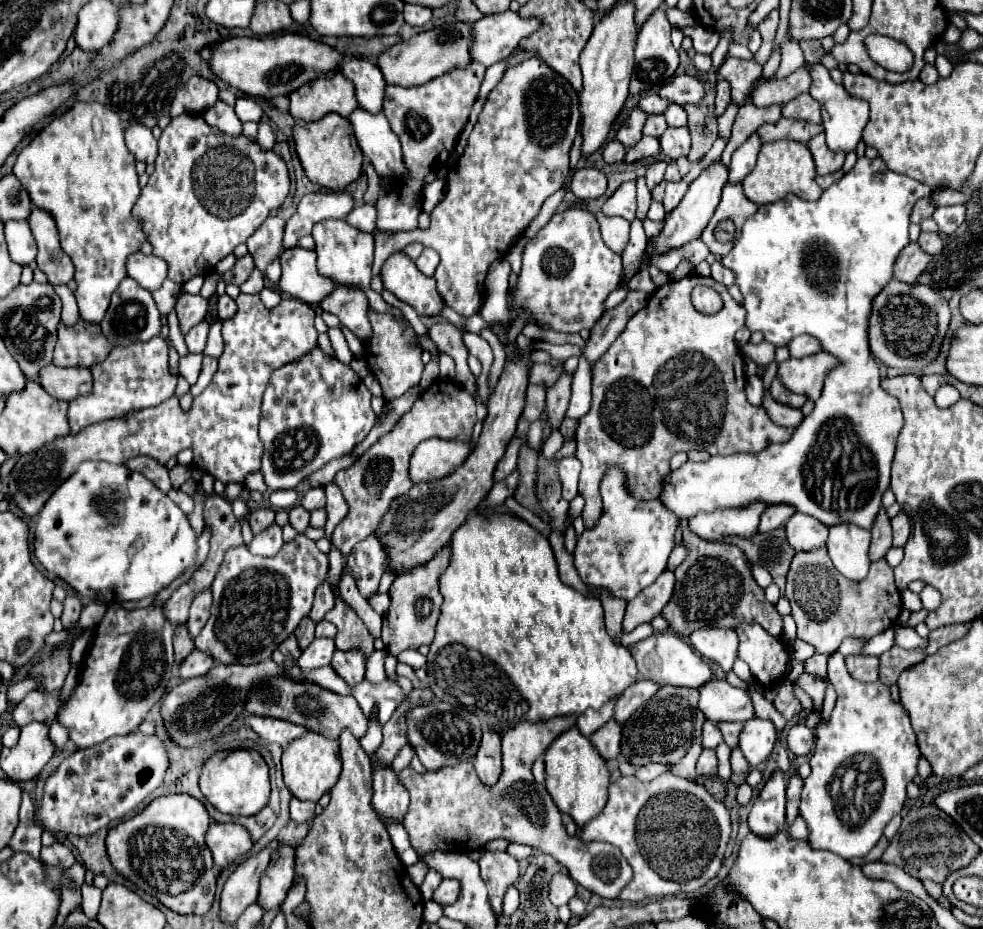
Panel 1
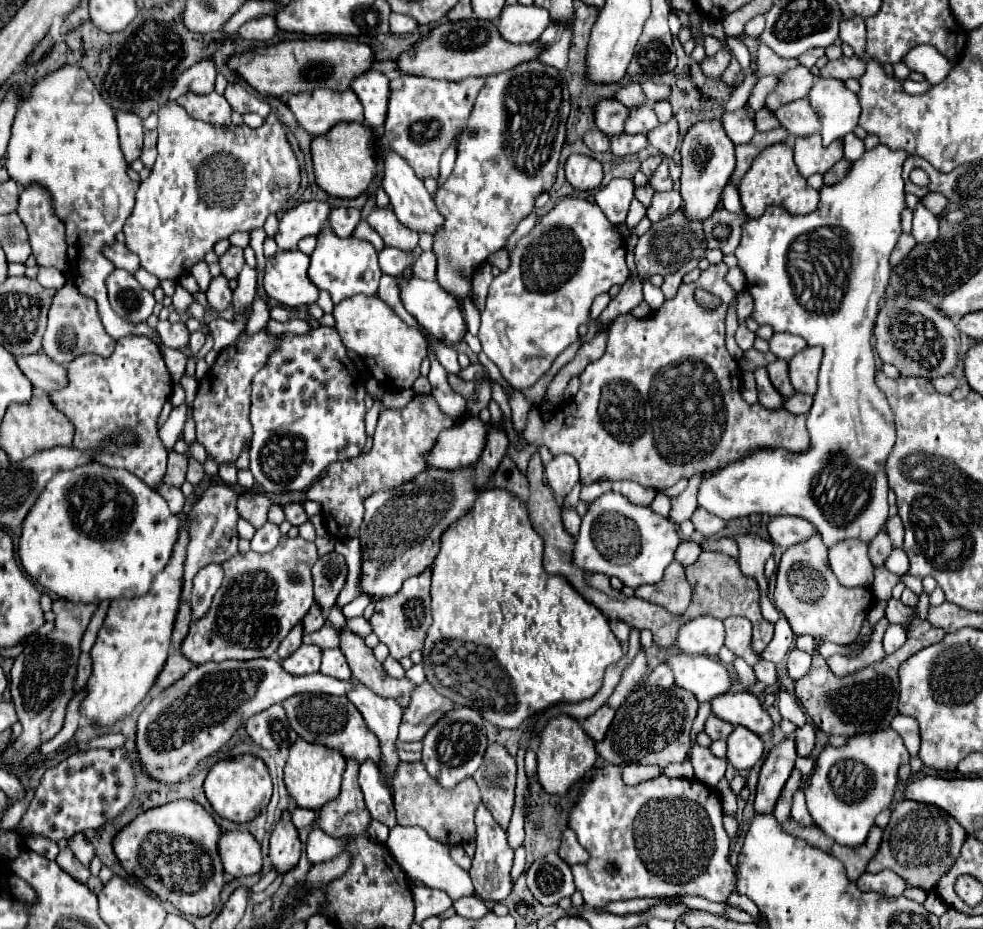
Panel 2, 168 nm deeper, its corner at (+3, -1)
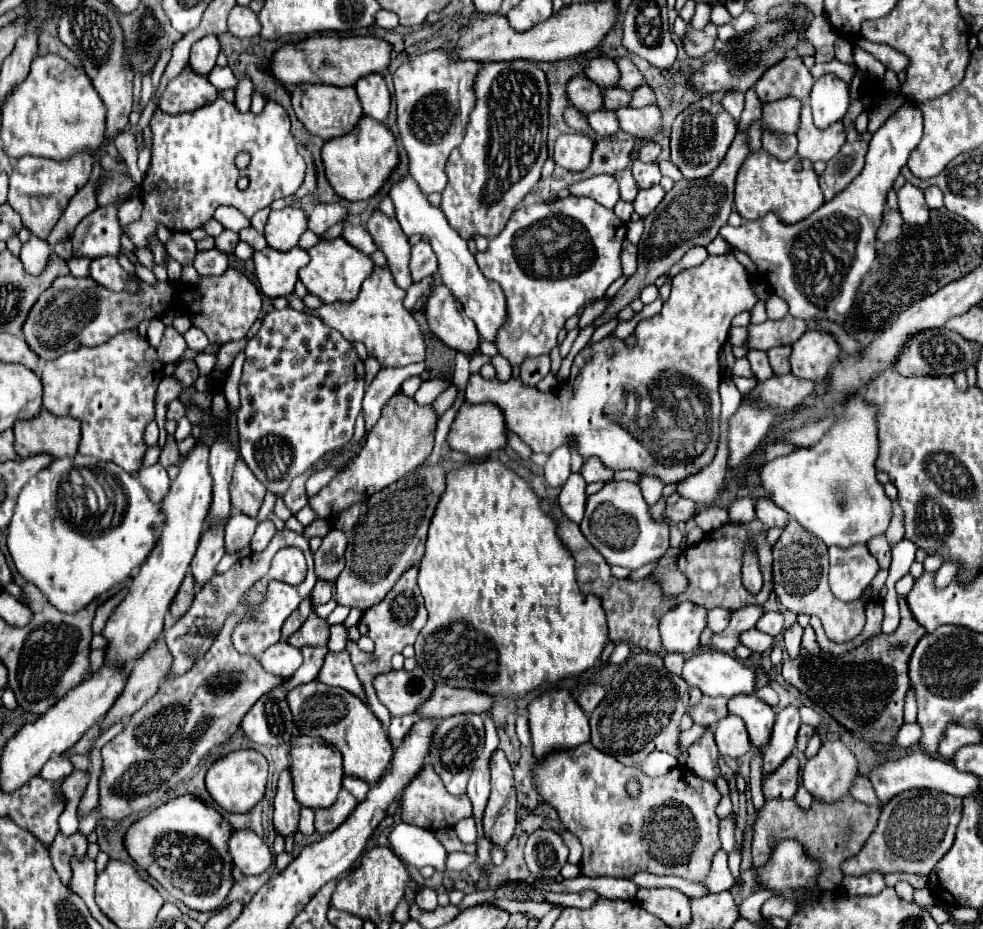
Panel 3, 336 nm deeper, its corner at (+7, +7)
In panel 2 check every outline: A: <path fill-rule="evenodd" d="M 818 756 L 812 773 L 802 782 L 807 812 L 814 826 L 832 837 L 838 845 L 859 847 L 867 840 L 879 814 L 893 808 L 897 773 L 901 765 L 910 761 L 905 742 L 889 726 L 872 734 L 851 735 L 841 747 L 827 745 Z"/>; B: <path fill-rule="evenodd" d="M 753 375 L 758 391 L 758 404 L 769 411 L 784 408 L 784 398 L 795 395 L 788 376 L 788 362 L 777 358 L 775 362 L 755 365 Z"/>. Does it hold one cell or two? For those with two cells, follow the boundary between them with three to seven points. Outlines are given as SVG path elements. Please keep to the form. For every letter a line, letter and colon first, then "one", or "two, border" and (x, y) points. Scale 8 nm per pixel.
A: one
B: two, border (765, 364), (770, 383), (783, 398)

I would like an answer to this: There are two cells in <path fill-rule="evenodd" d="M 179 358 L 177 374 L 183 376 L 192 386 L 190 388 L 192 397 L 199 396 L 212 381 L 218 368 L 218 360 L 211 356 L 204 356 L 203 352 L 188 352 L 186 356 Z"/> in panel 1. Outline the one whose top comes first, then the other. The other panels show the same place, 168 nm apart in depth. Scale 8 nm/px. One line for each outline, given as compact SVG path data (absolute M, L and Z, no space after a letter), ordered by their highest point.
M203 352L201 353L190 353L186 356L179 357L178 364L178 373L183 376L190 384L190 386L194 386L194 384L198 381L200 377L200 370L202 370L202 362L204 359Z
M204 356L201 367L202 370L200 370L198 381L190 388L190 394L192 394L192 397L199 396L199 394L207 388L208 384L210 384L214 377L214 373L217 371L218 360L211 356Z

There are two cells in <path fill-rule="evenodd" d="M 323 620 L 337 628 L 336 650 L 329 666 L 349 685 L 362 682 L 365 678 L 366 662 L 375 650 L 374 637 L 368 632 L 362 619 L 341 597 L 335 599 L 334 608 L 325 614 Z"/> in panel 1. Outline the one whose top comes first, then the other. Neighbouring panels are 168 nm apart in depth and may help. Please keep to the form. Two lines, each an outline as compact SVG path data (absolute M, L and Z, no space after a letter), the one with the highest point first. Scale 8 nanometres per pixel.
M341 597L335 599L334 608L325 614L323 620L327 620L337 628L335 636L337 650L357 650L364 657L365 662L371 658L372 651L375 650L374 637L368 632L362 619L344 603Z
M335 650L330 665L349 685L362 682L365 678L366 662L357 650Z

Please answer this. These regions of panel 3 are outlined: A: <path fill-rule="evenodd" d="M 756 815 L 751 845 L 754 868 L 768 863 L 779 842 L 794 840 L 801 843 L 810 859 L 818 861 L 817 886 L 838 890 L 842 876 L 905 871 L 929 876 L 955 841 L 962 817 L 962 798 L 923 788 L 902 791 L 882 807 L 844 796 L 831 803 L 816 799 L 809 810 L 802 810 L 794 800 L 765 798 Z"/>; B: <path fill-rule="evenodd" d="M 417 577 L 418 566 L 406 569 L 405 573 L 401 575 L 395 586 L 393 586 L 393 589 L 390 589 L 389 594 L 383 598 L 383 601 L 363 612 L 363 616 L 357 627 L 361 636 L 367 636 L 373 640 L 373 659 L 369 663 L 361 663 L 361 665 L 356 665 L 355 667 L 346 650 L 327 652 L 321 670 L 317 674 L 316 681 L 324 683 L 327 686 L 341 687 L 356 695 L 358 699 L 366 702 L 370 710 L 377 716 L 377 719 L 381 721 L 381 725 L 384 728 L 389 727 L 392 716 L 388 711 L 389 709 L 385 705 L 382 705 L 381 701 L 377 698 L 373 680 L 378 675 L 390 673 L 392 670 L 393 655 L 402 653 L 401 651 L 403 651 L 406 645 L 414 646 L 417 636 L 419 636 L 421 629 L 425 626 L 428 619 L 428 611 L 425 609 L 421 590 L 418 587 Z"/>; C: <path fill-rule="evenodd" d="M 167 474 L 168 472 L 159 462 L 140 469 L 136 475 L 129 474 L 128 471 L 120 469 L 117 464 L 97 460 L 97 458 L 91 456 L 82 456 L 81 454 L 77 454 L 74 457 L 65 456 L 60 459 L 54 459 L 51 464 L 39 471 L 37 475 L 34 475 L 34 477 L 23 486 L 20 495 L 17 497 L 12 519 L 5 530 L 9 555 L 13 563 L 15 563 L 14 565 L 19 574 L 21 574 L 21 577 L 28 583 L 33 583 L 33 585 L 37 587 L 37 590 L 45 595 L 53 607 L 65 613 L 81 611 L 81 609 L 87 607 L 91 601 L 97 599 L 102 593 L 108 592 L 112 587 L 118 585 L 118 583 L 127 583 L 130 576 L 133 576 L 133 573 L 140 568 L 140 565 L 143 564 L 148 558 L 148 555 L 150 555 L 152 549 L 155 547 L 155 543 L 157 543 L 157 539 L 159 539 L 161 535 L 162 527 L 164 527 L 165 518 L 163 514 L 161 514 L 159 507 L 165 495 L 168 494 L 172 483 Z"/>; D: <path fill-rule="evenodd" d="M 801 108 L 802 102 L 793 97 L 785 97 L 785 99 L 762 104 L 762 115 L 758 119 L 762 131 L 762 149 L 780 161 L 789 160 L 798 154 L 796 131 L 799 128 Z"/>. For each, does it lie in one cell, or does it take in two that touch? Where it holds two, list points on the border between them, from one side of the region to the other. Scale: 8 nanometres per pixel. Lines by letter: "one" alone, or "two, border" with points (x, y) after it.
A: two, border (881, 807), (876, 827), (860, 850), (840, 864), (842, 875)
B: two, border (355, 667), (354, 670), (364, 691), (366, 702)
C: two, border (137, 475), (138, 481), (144, 488), (147, 496), (153, 502), (159, 504)
D: two, border (762, 132), (779, 133), (795, 134)

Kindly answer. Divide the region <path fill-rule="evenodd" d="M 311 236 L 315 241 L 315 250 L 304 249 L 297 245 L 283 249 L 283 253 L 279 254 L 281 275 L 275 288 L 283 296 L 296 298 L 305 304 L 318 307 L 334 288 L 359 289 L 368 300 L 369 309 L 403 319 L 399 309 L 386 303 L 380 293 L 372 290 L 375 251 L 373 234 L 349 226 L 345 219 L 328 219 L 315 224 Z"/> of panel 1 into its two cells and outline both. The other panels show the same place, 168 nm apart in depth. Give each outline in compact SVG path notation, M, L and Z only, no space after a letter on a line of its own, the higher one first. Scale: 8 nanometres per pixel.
M328 219L315 224L311 236L315 241L317 273L321 274L321 277L328 278L338 288L359 289L368 300L369 309L378 313L389 313L394 317L403 319L399 309L386 303L380 293L372 290L375 251L373 234L349 226L345 219Z
M294 246L279 254L281 275L275 288L283 296L296 298L305 304L318 307L320 302L338 288L328 278L317 273L315 250Z

